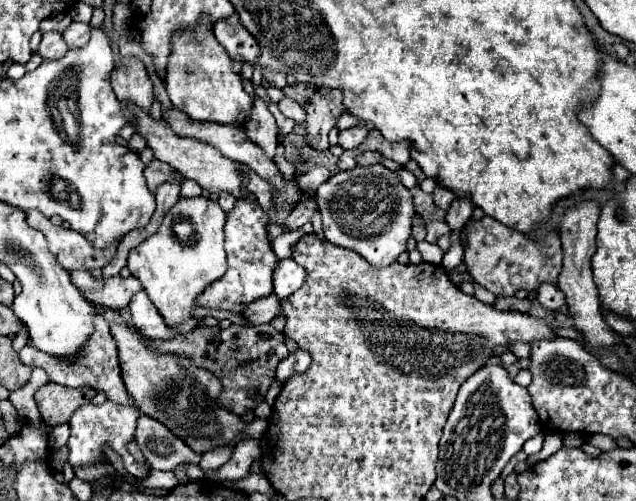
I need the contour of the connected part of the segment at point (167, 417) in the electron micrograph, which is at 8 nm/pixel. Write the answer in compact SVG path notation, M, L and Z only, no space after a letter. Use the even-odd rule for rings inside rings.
M110 325L112 337L116 339L118 345L118 357L120 357L120 369L122 369L122 379L124 385L128 389L128 395L132 397L134 405L148 417L154 417L158 421L162 421L174 435L178 435L192 451L196 453L206 453L214 447L226 447L232 445L234 441L238 441L238 437L248 435L248 437L262 437L268 423L264 419L254 419L250 421L250 425L246 425L238 415L226 411L220 401L218 401L218 393L220 393L220 381L206 369L196 369L188 359L178 357L178 355L160 355L150 351L138 337L136 329L128 329L126 325Z

